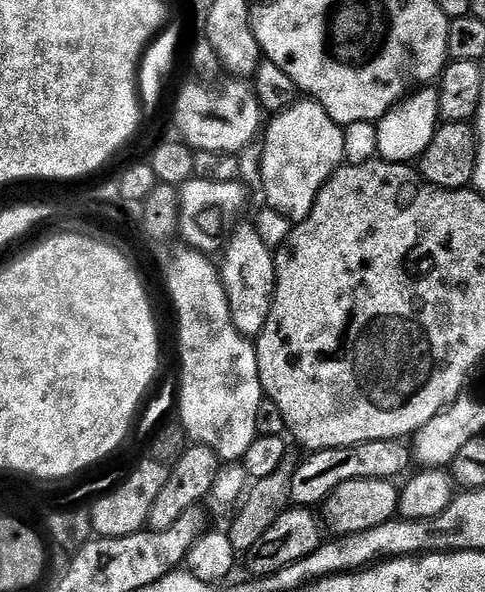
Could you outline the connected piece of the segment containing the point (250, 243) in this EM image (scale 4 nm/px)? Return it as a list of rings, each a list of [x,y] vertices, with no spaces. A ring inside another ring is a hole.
[[[248,229],[237,236],[231,244],[227,243],[227,260],[221,263],[221,278],[223,288],[227,290],[227,300],[231,303],[231,316],[233,325],[245,336],[258,337],[263,333],[263,327],[267,324],[267,318],[271,312],[271,301],[275,293],[275,257],[272,248],[261,241],[259,232],[254,229]]]

